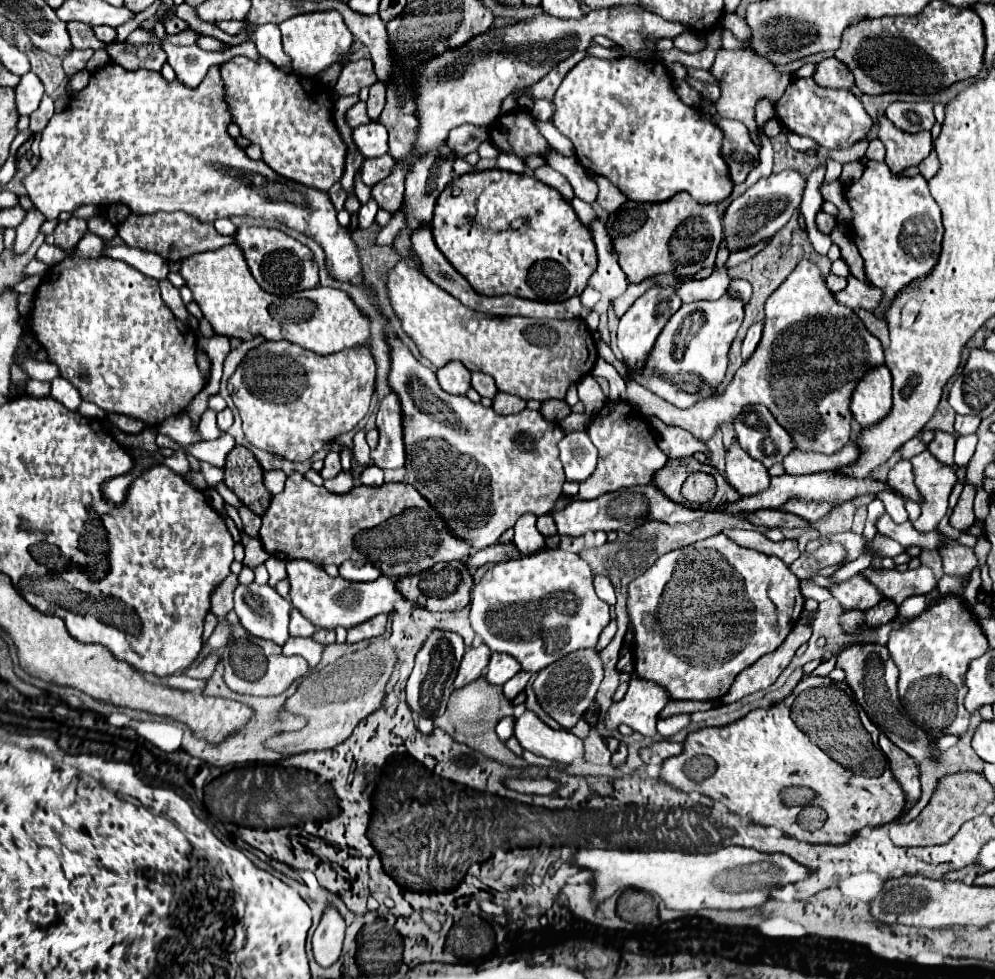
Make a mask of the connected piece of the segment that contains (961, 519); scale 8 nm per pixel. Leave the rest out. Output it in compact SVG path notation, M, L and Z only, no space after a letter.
M964 484L964 490L960 494L960 500L950 516L950 526L952 528L958 528L958 530L968 530L972 524L974 524L974 510L972 510L972 504L974 504L974 496L976 496L976 488L972 484Z

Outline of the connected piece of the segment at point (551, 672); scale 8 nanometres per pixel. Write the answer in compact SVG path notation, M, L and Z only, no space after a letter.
M596 648L576 650L574 654L568 654L566 658L560 658L552 666L540 670L534 680L534 692L542 710L548 716L552 716L560 726L572 728L594 702L602 678L604 678L604 668Z

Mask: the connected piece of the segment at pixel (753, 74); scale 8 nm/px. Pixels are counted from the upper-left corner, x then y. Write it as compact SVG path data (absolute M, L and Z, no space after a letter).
M720 50L712 68L708 70L720 84L720 100L716 102L718 114L720 118L732 118L732 120L740 120L750 136L754 140L758 140L758 126L756 126L756 102L766 98L770 100L770 104L776 104L778 98L782 98L784 90L790 84L790 76L776 72L776 68L772 66L772 62L768 62L766 58L758 58L752 50Z

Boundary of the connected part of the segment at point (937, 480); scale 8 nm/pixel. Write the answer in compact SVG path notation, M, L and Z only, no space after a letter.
M928 450L914 456L910 462L914 470L914 484L924 496L922 514L912 522L912 526L918 532L930 532L948 510L948 498L956 484L956 474L952 468L942 466Z

